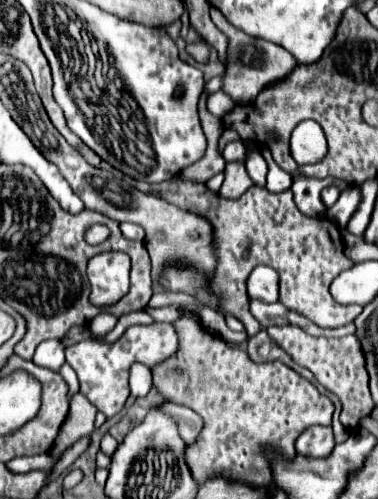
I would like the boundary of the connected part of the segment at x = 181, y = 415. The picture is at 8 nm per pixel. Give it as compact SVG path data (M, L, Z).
M176 403L164 405L164 411L170 413L170 415L176 419L176 423L180 425L178 429L180 429L182 439L188 441L188 443L196 443L198 433L200 433L202 427L204 427L202 417L200 417L196 411L192 411L190 407L186 407L186 405L176 405Z

